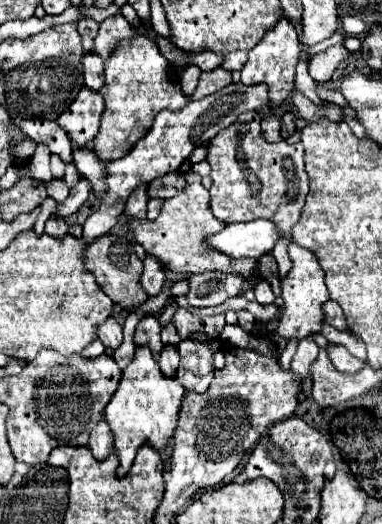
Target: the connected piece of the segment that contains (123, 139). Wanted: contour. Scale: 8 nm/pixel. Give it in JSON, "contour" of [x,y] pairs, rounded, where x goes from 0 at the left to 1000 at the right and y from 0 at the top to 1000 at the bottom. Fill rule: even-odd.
{"contour":[[[348,53],[348,69],[317,76],[275,118],[270,179],[280,195],[275,195],[275,214],[264,221],[259,252],[243,267],[243,286],[264,309],[306,305],[312,290],[332,294],[353,279],[353,271],[385,256],[395,233],[421,210],[474,210],[490,195],[521,191],[605,156],[605,137],[584,130],[563,130],[552,137],[531,137],[510,179],[490,183],[479,179],[463,156],[463,141],[458,141],[463,130],[421,107],[411,80],[406,88],[374,88],[374,76],[395,80],[401,73],[390,65],[369,65],[364,53]]]}

